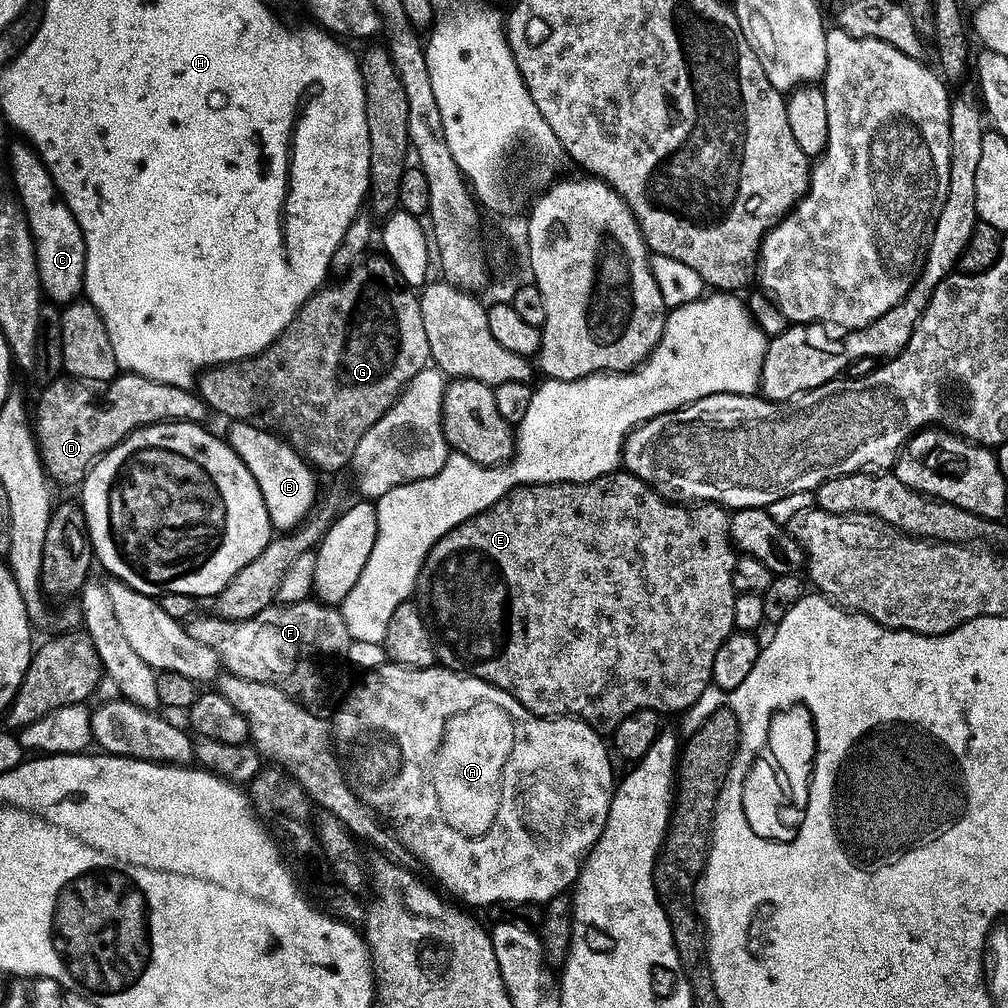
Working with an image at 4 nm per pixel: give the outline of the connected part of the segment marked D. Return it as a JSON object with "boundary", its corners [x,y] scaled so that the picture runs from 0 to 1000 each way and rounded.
{"boundary":[[[120,371],[102,386],[103,394],[94,393],[86,380],[70,375],[61,375],[47,382],[40,397],[35,428],[41,457],[47,471],[65,482],[80,481],[87,468],[109,446],[113,446],[126,433],[132,433],[138,425],[152,425],[154,421],[205,422],[208,406],[193,388],[168,381],[158,381],[149,375]]]}

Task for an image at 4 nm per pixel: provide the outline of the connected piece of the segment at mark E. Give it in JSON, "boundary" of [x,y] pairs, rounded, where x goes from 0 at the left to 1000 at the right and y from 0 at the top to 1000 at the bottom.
{"boundary":[[[612,466],[605,472],[599,472],[595,476],[587,476],[583,480],[531,480],[525,484],[511,484],[509,488],[496,496],[489,504],[482,506],[476,512],[472,512],[466,518],[454,522],[443,532],[438,534],[431,542],[431,546],[423,554],[421,563],[417,566],[417,572],[413,578],[411,588],[412,598],[418,607],[421,608],[421,614],[431,624],[433,631],[444,631],[444,643],[440,643],[440,654],[437,656],[439,662],[445,663],[447,667],[458,667],[461,671],[469,671],[475,675],[481,675],[483,679],[488,679],[499,687],[505,687],[511,694],[521,702],[527,710],[544,712],[546,714],[555,714],[557,712],[566,712],[577,714],[596,728],[610,727],[611,721],[621,712],[625,712],[630,706],[644,705],[662,708],[662,706],[673,706],[679,708],[688,702],[702,683],[707,682],[706,670],[708,669],[708,653],[712,653],[712,645],[716,645],[718,638],[730,627],[730,618],[728,617],[728,601],[732,588],[728,585],[728,562],[732,555],[732,549],[726,543],[726,531],[724,530],[724,518],[726,517],[723,505],[714,503],[713,500],[695,500],[693,502],[680,502],[669,500],[665,496],[658,496],[651,485],[646,480],[637,478],[632,472],[626,472],[622,466]]]}

